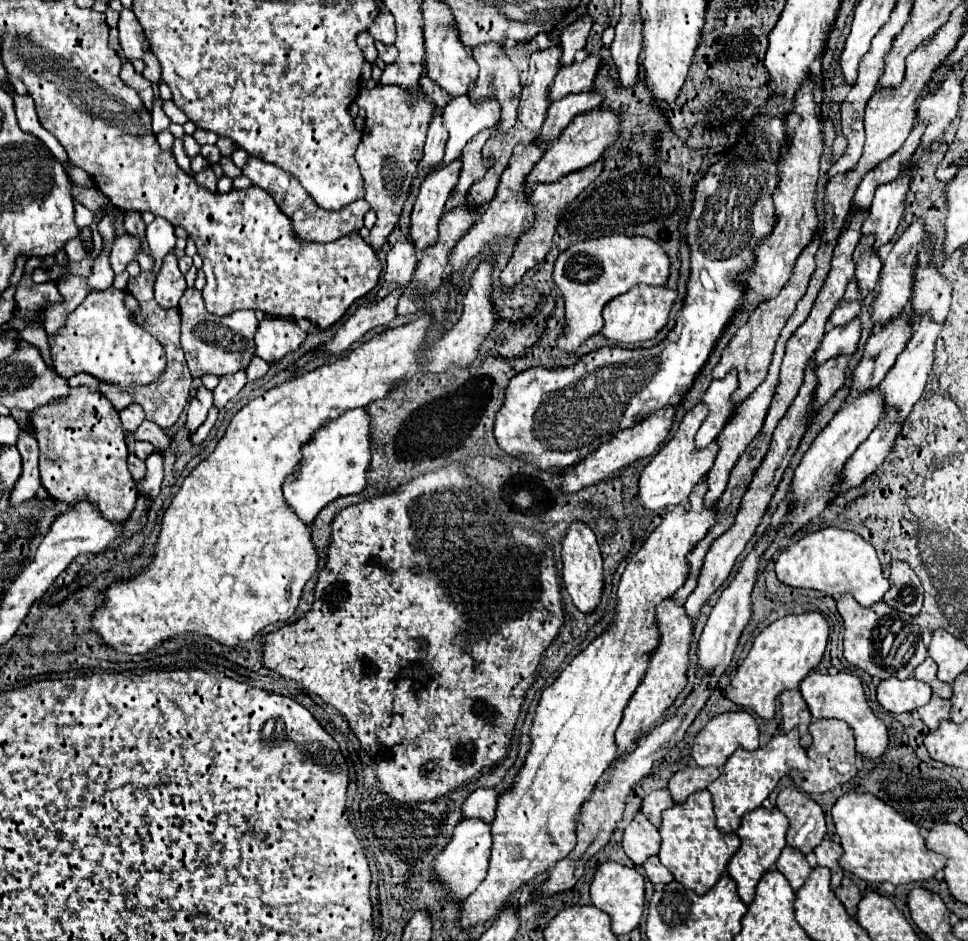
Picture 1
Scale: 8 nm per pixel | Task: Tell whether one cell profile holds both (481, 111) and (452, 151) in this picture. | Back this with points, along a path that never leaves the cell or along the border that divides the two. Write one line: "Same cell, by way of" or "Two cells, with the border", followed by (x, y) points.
Same cell, by way of (468, 131)

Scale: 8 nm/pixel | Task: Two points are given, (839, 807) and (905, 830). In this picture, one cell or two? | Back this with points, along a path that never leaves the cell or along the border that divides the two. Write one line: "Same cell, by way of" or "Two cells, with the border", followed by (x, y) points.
Same cell, by way of (868, 842)

